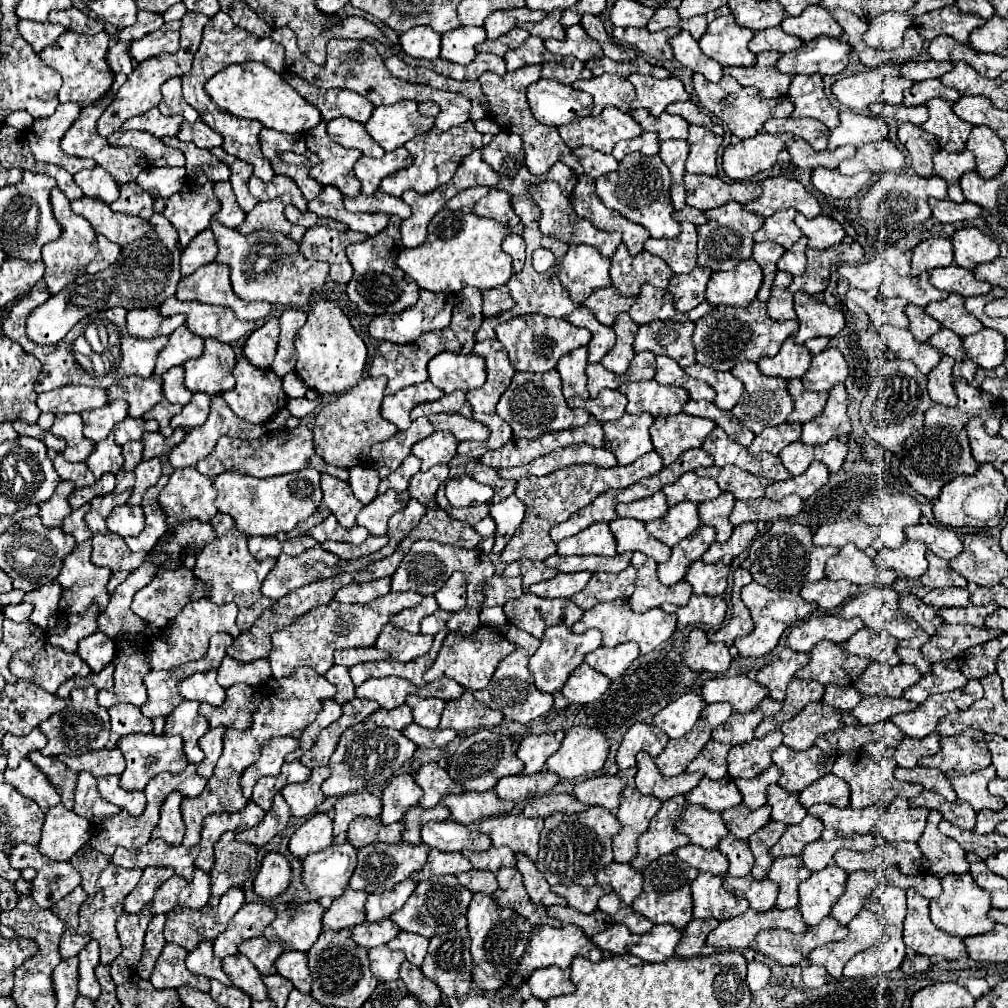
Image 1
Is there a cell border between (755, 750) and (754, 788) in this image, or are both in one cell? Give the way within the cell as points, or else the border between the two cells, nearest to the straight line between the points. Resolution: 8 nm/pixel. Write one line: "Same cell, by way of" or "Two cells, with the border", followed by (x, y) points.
Two cells, with the border (735, 780), (737, 778), (749, 779), (757, 777), (773, 764)

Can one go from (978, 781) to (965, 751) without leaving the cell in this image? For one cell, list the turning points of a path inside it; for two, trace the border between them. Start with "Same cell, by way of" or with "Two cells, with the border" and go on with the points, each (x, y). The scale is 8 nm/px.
Two cells, with the border (945, 772), (955, 769), (961, 772), (973, 773), (974, 771), (979, 771), (980, 769), (989, 767), (991, 764)

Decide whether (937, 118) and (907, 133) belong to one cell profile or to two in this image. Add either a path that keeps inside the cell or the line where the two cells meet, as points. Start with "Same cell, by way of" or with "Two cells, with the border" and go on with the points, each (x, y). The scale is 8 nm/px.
Two cells, with the border (922, 126), (922, 129), (924, 131), (927, 131), (930, 135), (933, 135), (936, 138), (936, 141), (939, 143), (939, 149)

